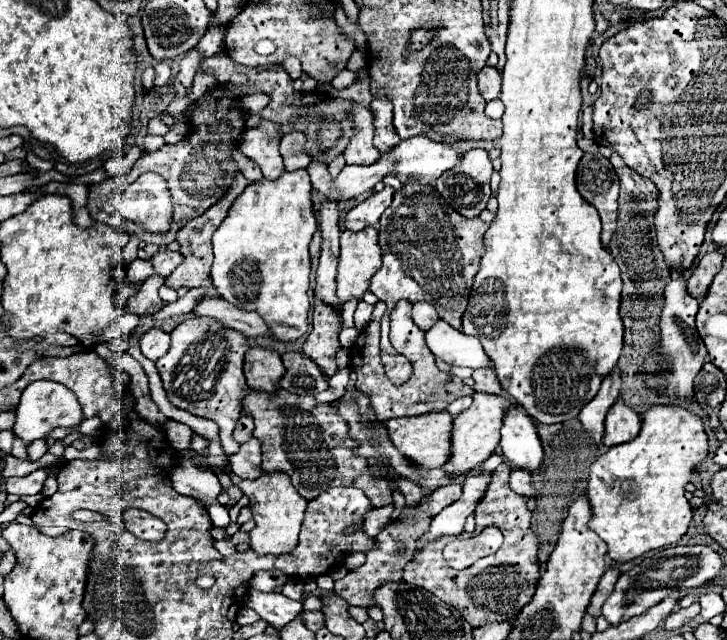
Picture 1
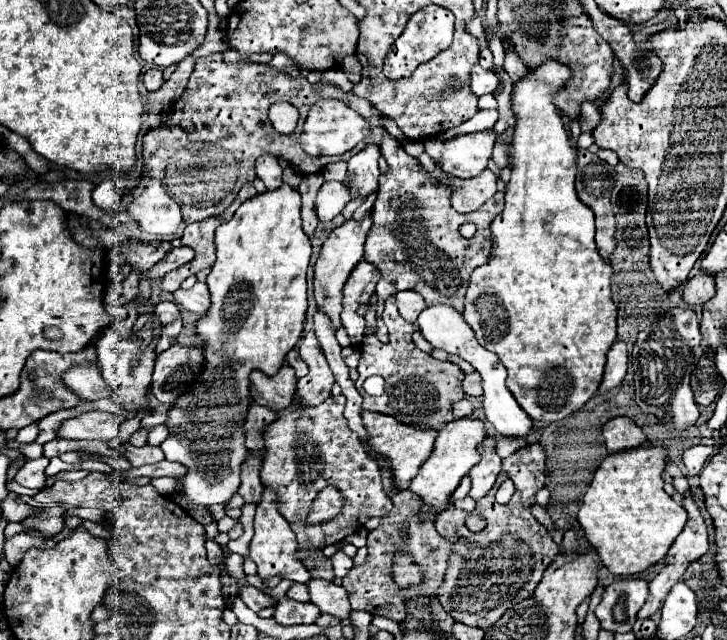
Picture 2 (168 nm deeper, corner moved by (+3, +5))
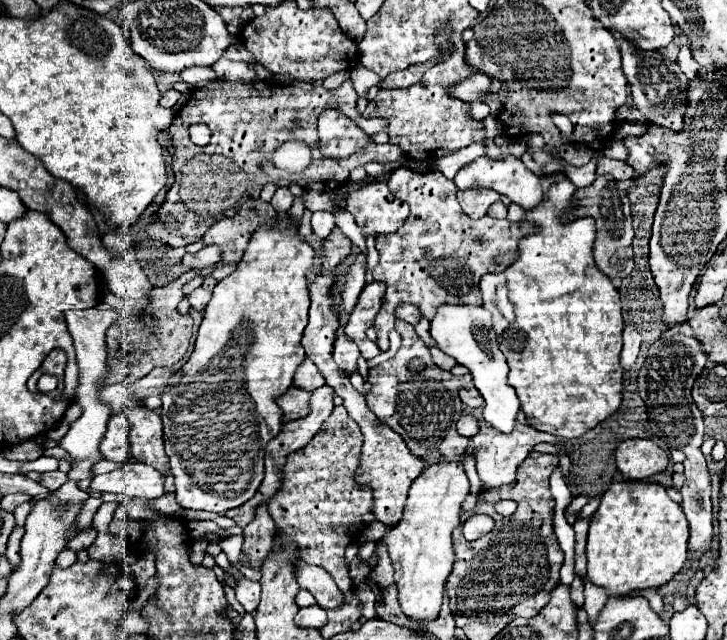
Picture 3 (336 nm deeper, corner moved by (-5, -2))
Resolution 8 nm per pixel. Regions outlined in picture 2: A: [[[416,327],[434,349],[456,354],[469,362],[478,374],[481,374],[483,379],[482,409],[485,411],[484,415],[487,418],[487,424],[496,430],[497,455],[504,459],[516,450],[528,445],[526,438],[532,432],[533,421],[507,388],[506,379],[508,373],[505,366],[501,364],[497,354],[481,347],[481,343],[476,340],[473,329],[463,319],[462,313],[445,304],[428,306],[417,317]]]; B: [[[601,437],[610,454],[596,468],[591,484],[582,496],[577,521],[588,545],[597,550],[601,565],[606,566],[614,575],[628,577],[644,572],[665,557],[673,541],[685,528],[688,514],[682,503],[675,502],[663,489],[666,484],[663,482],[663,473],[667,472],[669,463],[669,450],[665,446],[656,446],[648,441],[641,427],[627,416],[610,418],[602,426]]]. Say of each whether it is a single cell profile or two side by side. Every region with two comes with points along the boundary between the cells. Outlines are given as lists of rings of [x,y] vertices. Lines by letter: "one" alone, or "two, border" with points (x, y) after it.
A: two, border (497, 437), (523, 437), (525, 439)
B: two, border (647, 441), (634, 447), (610, 453)

